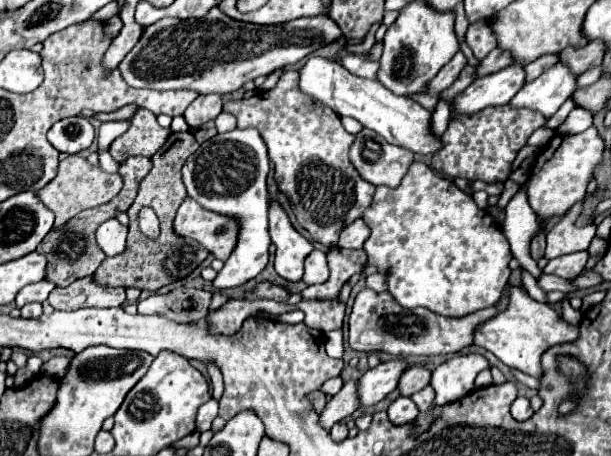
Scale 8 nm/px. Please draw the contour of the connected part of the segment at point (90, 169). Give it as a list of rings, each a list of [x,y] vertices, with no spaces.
[[[68,155],[64,161],[60,161],[58,167],[58,175],[44,187],[38,191],[38,197],[42,199],[42,203],[52,209],[56,213],[56,227],[64,225],[68,219],[72,219],[76,213],[80,213],[82,209],[88,207],[98,207],[110,199],[114,199],[118,195],[118,191],[123,187],[123,179],[118,173],[104,173],[100,169],[100,165],[90,165],[86,159],[82,157],[74,157]]]

